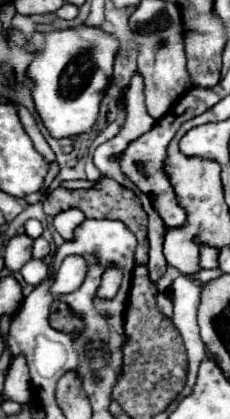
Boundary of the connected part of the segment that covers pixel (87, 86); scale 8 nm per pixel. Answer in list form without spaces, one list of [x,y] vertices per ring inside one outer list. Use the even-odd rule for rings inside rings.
[[[69,28],[45,34],[45,48],[37,52],[27,68],[31,78],[31,96],[35,110],[53,138],[67,138],[89,132],[97,120],[99,104],[113,74],[113,58],[119,50],[119,40],[101,28]]]

